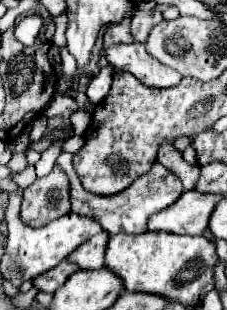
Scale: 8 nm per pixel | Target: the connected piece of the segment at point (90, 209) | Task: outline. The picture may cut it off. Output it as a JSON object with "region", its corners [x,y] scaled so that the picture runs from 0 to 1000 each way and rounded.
{"region":[[[273,490],[256,503],[256,523],[247,523],[300,568],[308,581],[308,652],[317,652],[317,684],[326,690],[352,690],[352,697],[396,697],[414,703],[476,755],[626,755],[643,748],[643,716],[670,690],[740,671],[749,658],[767,658],[767,645],[784,645],[784,632],[811,619],[802,606],[802,587],[758,561],[740,555],[714,529],[678,529],[678,542],[599,574],[555,613],[520,619],[520,626],[493,626],[493,632],[441,632],[441,626],[405,626],[405,619],[379,619],[370,600],[352,594],[352,574],[335,568],[326,542],[317,542],[317,497],[300,490]]]}

